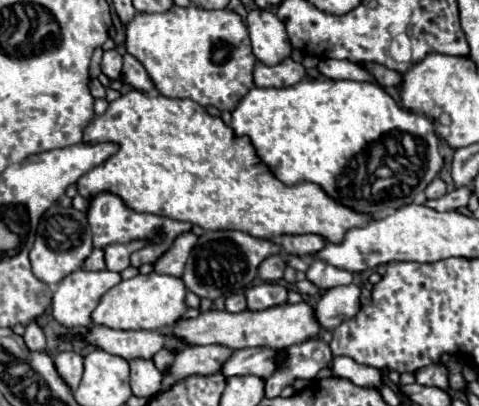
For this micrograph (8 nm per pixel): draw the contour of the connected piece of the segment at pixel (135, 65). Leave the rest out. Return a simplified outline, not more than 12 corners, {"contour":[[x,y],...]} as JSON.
{"contour":[[129,53],[123,57],[125,83],[145,93],[155,83],[145,67]]}

